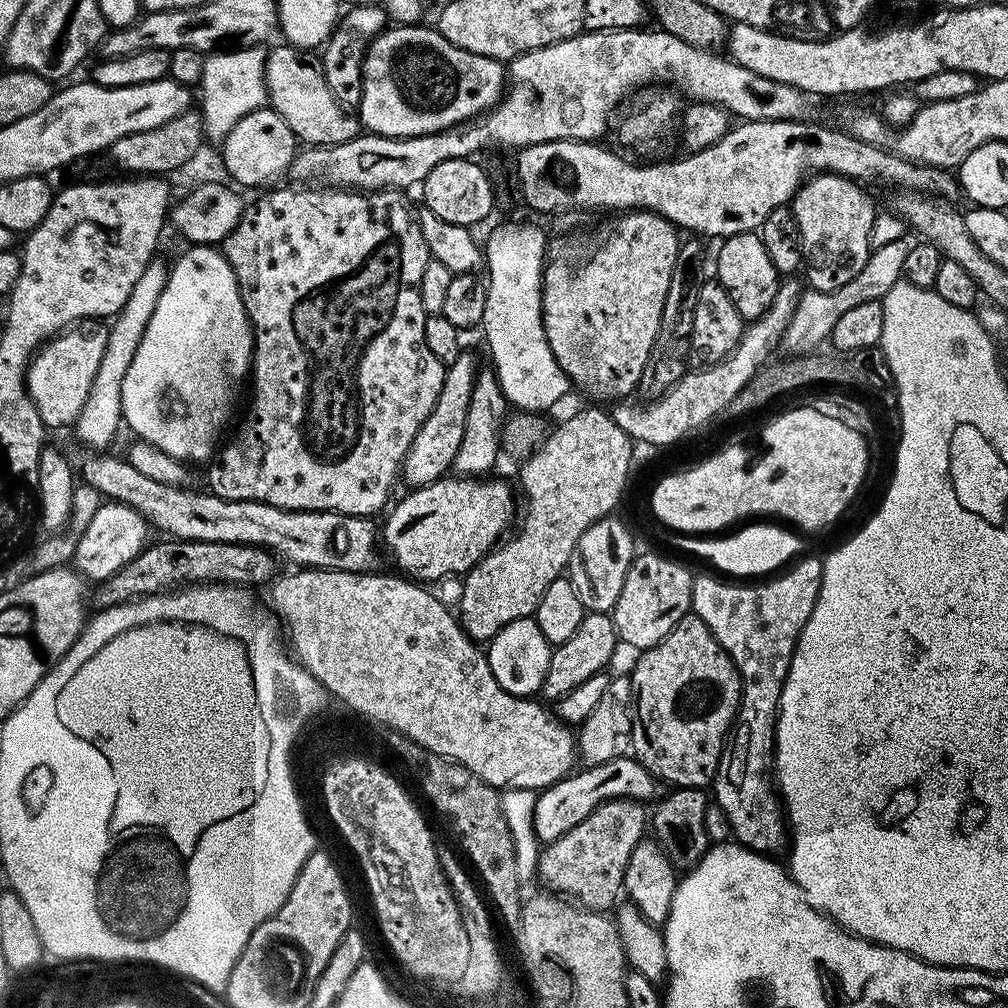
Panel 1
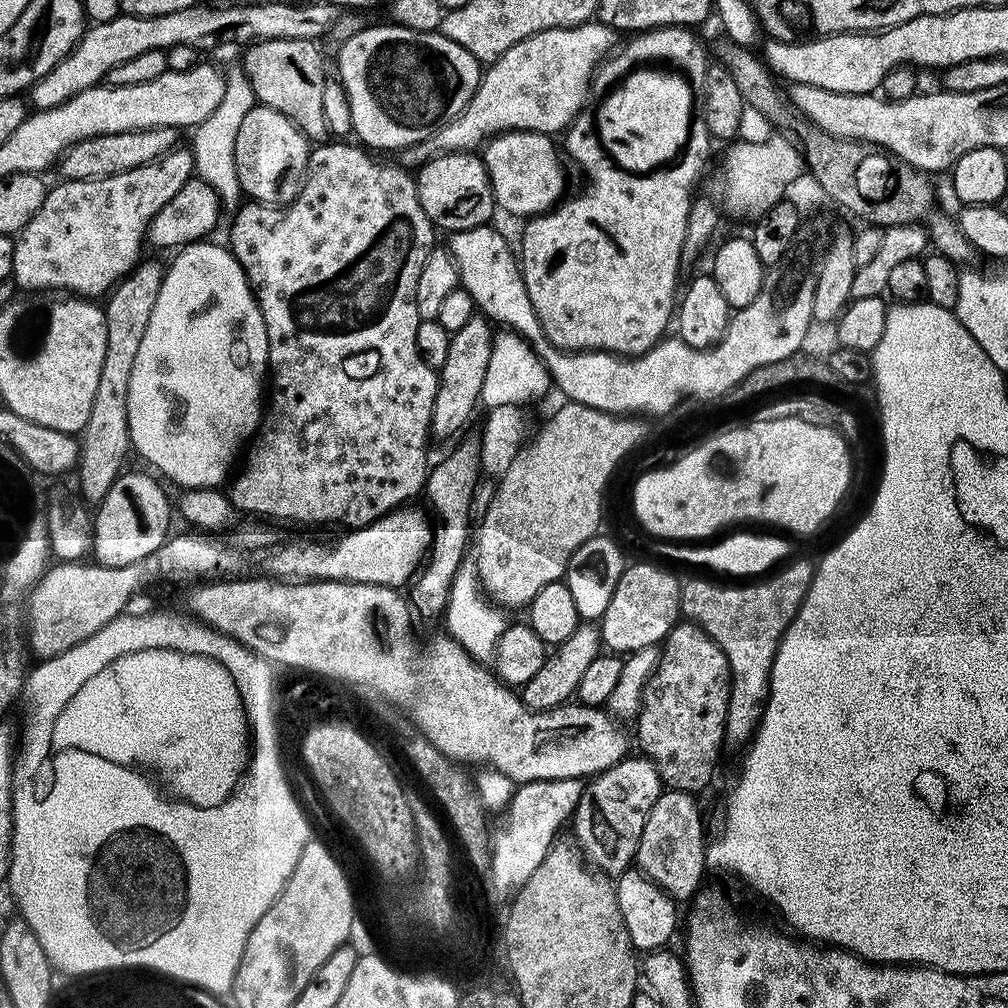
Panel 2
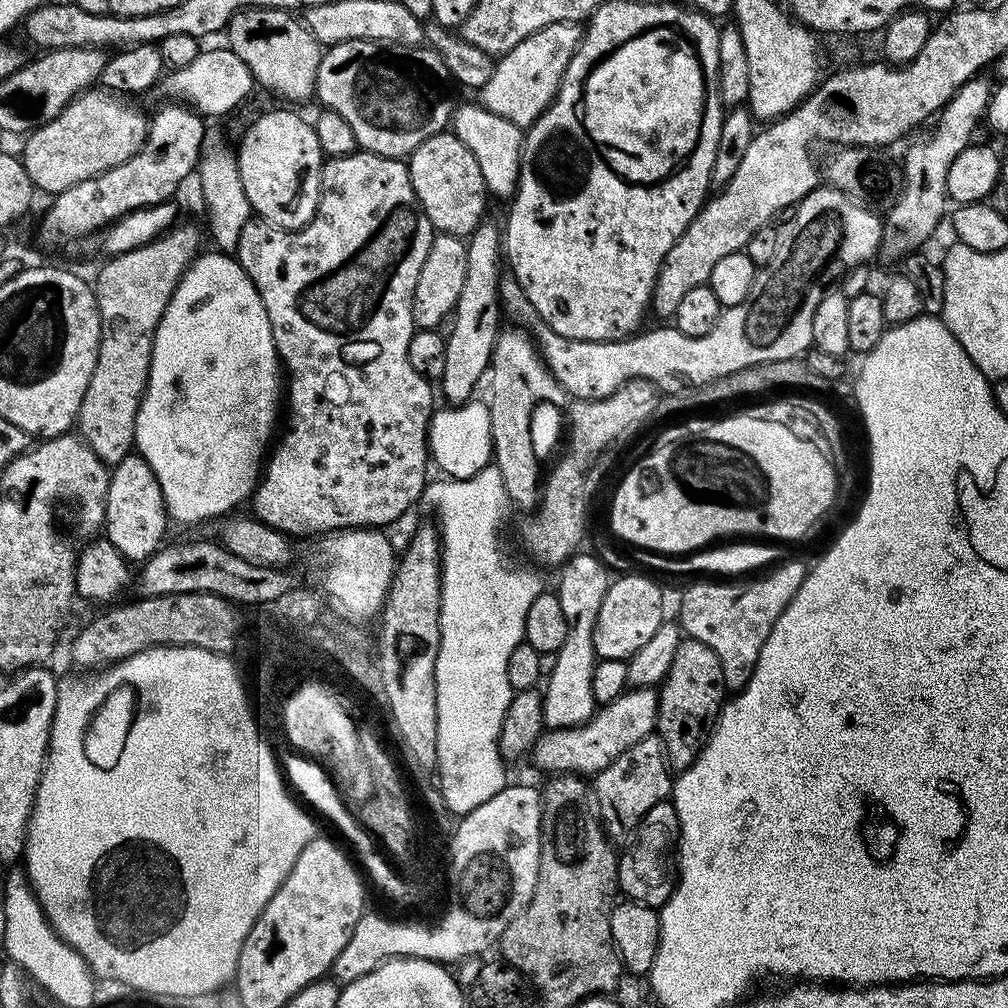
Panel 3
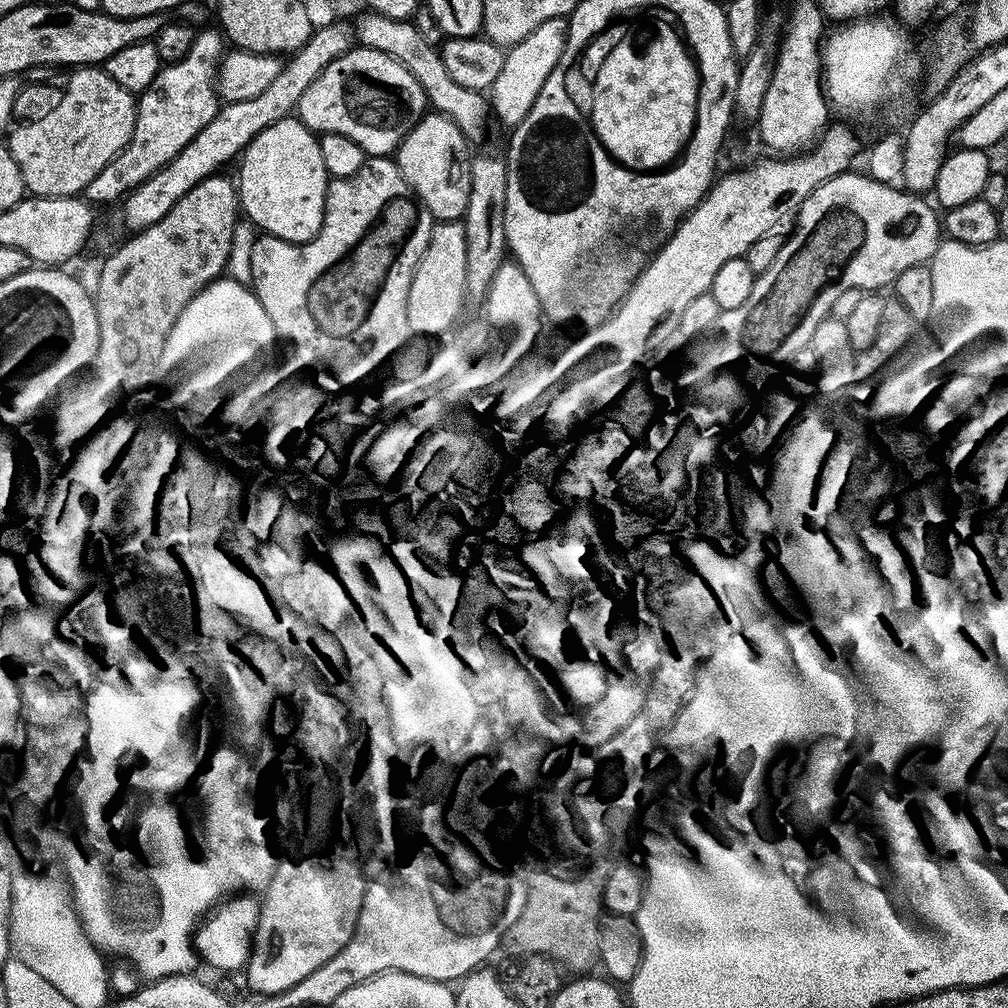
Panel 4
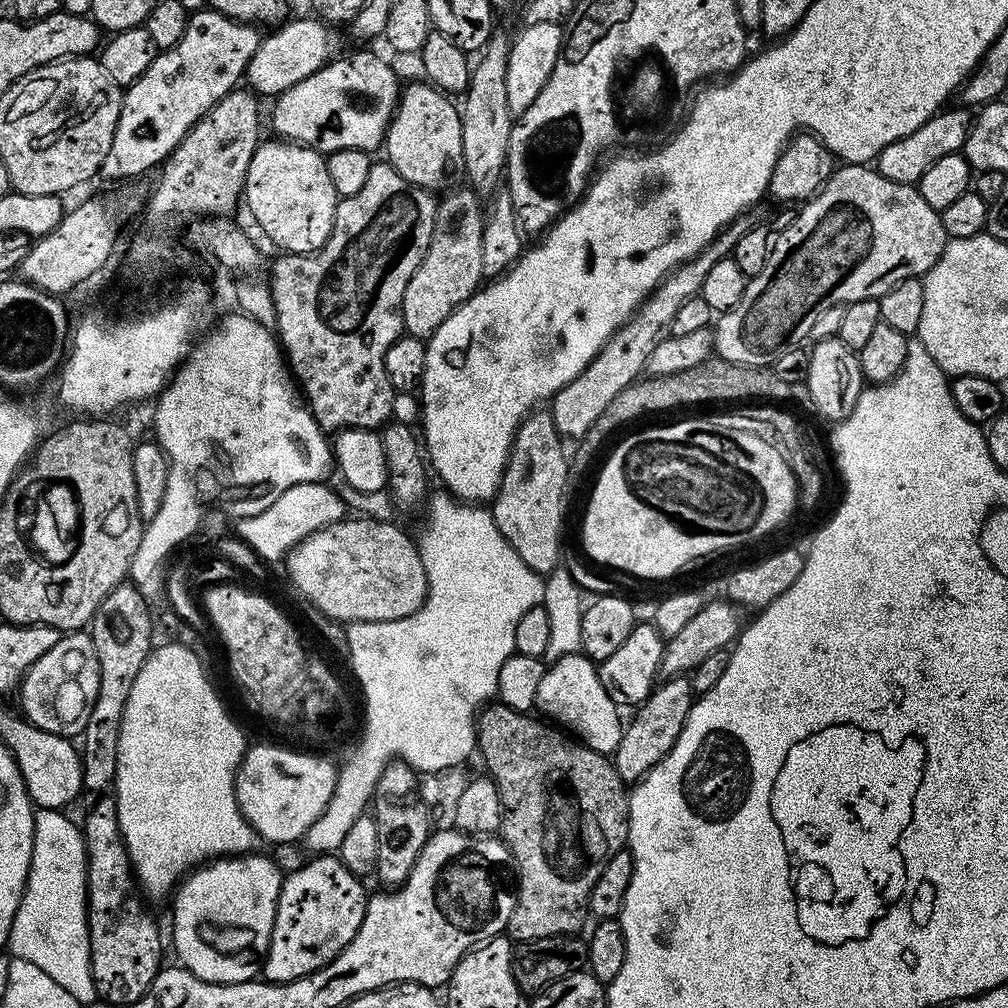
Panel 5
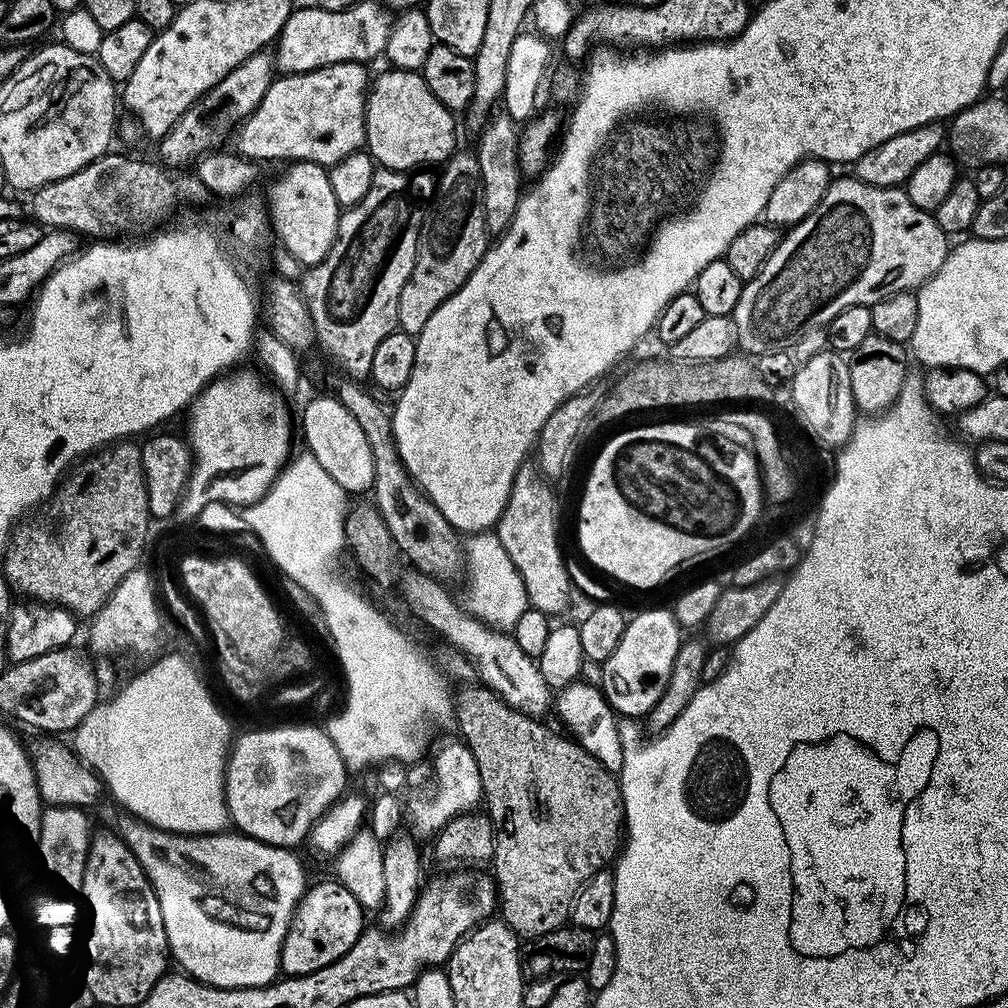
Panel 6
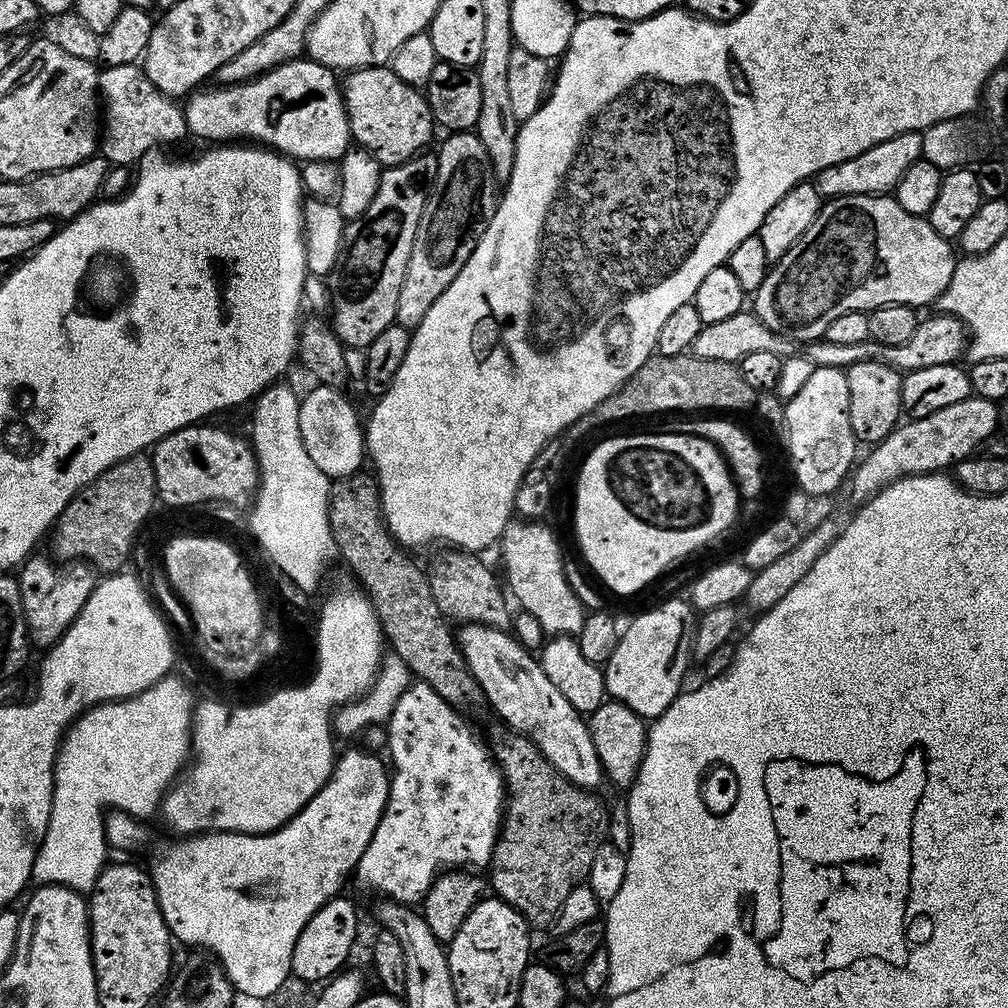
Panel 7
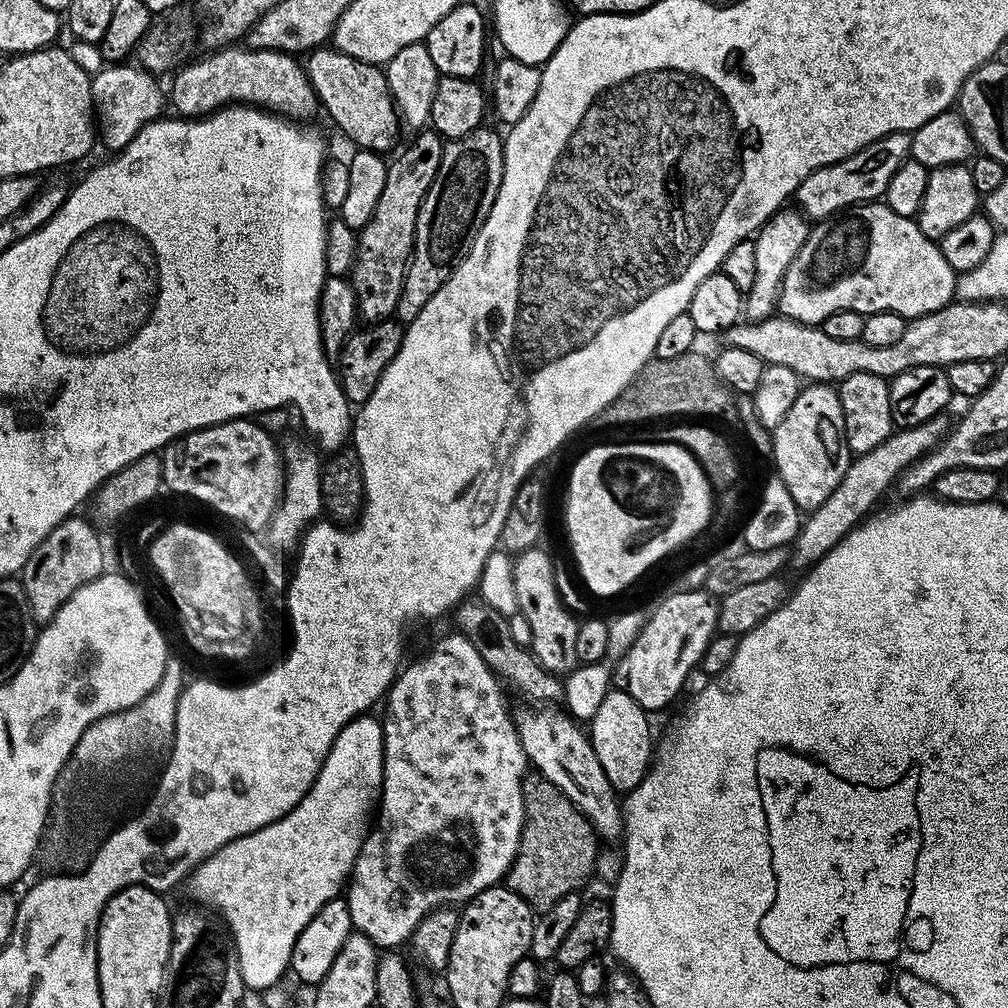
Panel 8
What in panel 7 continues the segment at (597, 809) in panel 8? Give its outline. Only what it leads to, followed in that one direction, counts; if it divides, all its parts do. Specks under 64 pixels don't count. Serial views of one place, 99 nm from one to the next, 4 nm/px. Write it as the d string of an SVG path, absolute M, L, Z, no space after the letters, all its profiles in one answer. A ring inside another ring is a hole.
M465 624L458 632L458 647L468 663L470 674L478 682L483 699L525 740L532 740L553 766L567 780L579 788L599 789L600 780L605 779L605 770L600 764L598 751L589 732L585 717L567 701L567 698L551 682L543 669L541 661L529 649L523 648L511 631L502 628L491 628L485 624Z

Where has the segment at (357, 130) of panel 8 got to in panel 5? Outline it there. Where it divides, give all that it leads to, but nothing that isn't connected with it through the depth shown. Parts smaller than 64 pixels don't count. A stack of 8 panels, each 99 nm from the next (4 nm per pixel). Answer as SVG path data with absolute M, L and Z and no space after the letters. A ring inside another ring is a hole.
M427 82L412 84L409 88L407 85L401 91L396 111L388 124L382 145L383 151L388 151L387 163L398 170L406 182L419 188L447 189L457 183L456 179L461 179L464 170L460 109L448 100L451 99L445 93Z

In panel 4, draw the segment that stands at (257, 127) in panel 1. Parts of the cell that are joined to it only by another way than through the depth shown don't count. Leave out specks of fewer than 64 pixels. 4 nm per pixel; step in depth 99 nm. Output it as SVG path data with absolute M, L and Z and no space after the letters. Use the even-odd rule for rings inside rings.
M298 118L279 120L253 138L239 157L239 164L240 208L261 233L295 244L304 244L318 234L330 177L326 166L322 166L317 133L311 132Z

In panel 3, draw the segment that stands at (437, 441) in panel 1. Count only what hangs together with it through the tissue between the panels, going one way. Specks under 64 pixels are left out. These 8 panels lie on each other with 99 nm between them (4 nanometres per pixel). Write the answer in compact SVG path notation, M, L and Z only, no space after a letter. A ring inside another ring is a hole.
M481 222L467 237L466 243L466 278L462 285L462 294L458 294L456 308L450 315L454 324L446 340L446 367L442 369L438 388L444 391L449 405L461 405L473 399L480 379L485 379L492 363L492 351L496 349L496 340L502 331L500 316L500 264L502 268L502 228L499 223Z

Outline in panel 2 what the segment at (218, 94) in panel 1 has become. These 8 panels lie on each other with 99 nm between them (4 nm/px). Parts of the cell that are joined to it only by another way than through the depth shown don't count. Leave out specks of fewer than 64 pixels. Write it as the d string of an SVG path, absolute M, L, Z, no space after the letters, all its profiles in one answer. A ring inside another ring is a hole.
M236 66L225 77L227 90L223 94L222 102L210 118L203 120L193 129L194 138L190 143L193 153L193 167L197 177L207 182L220 196L221 205L229 210L239 207L242 200L240 183L237 176L237 164L234 160L234 144L237 142L238 129L242 121L252 107L255 107L256 99L253 88L249 84L248 77L241 67Z

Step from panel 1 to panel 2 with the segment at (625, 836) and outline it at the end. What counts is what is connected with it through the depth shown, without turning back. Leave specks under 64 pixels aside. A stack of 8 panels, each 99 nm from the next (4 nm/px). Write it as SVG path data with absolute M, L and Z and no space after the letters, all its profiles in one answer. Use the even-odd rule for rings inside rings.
M629 754L605 772L597 772L584 784L584 792L574 813L574 839L584 853L587 863L605 876L620 877L637 859L642 838L642 826L650 806L658 802L662 783L656 765L643 754Z

